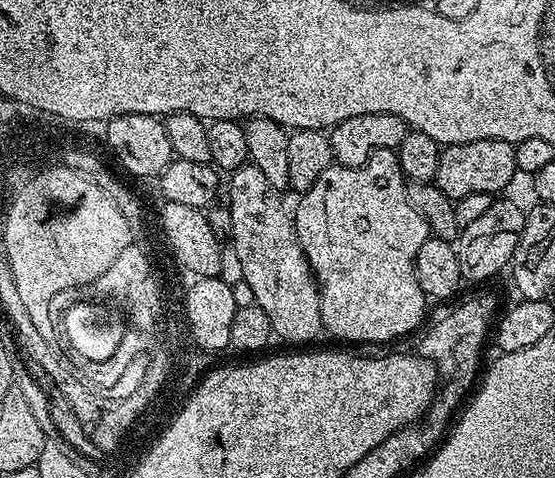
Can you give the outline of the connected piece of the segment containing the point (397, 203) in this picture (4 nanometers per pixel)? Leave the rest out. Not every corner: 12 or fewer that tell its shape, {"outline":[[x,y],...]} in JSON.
{"outline":[[392,149],[293,207],[328,336],[420,330],[432,238]]}

